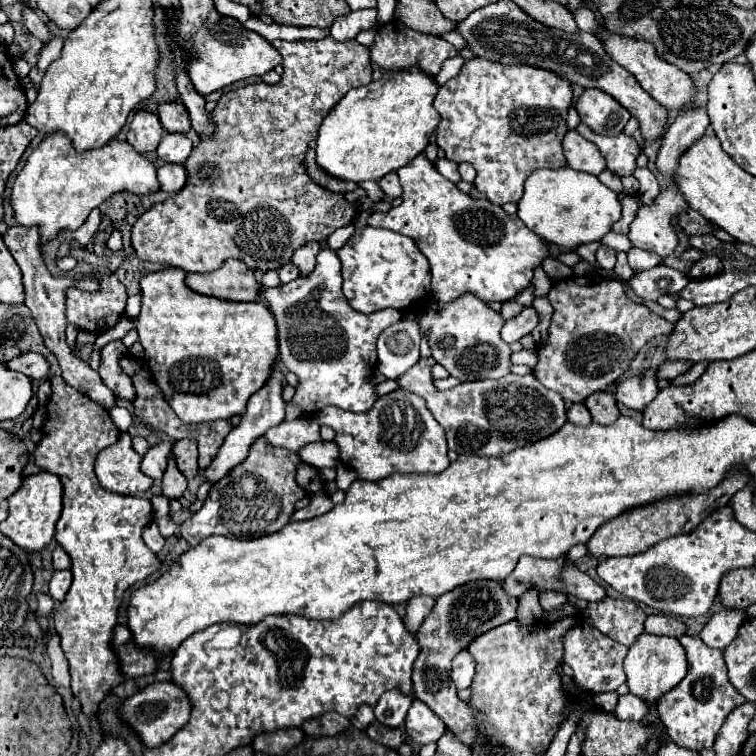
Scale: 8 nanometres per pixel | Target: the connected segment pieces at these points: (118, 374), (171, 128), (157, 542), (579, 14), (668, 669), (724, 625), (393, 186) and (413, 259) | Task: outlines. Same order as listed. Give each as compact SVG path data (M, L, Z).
M109 343L101 349L101 369L99 375L103 383L113 391L113 395L121 401L133 401L135 399L135 387L129 375L125 375L119 367L119 359L127 355L127 347L123 343Z
M181 101L163 103L163 105L159 105L157 113L159 113L161 125L167 133L189 133L191 119Z
M151 523L151 525L145 527L145 531L143 531L143 539L145 539L147 547L149 547L151 551L155 551L155 553L159 553L159 551L163 549L163 545L165 545L165 539L161 537L161 533L159 533L159 529L157 529L155 523Z
M581 7L581 9L573 11L573 17L575 17L581 31L589 31L589 33L605 31L605 27L595 19L595 13L589 7Z
M643 631L635 645L629 647L627 657L625 657L625 675L627 675L627 685L631 693L643 697L649 705L653 705L659 695L667 693L669 689L675 687L687 673L687 661L685 661L685 651L679 639L675 637L661 637L661 635L651 635Z
M723 609L719 613L715 613L709 623L703 627L701 631L701 639L707 647L719 649L723 651L727 645L731 645L731 641L735 639L739 625L745 621L745 613L743 611L735 611L735 609Z
M387 173L383 179L379 179L379 187L383 189L383 193L391 199L401 197L401 185L399 185L399 177L397 173Z
M357 229L337 255L343 263L343 295L355 311L375 313L385 307L403 311L431 289L427 257L411 237L399 235L391 229Z

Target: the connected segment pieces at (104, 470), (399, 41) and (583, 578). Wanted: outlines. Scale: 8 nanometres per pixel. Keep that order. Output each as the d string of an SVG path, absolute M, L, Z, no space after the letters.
M123 433L115 445L103 449L95 461L99 483L113 493L139 495L145 493L153 479L139 469L141 455L131 447L131 435Z
M391 21L387 25L381 25L375 33L375 43L371 47L371 61L377 63L383 69L391 69L391 71L401 71L401 69L409 69L413 65L421 67L425 73L429 75L437 75L441 71L441 65L445 59L457 55L457 49L447 43L445 39L437 37L437 35L427 35L427 33L419 33L415 29L405 27L399 21Z
M535 557L519 559L517 567L503 581L503 587L511 597L521 597L521 593L525 593L525 589L529 585L535 585L539 589L539 593L545 593L545 591L567 593L567 595L575 595L585 601L601 601L605 597L605 589L597 581L593 581L589 575L581 573L575 565L563 567L563 557L559 557L559 559L535 559Z

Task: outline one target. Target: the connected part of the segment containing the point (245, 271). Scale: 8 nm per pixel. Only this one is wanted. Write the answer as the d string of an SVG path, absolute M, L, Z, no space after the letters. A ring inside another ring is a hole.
M227 259L211 273L187 273L185 283L197 293L229 301L255 301L259 293L259 281L239 259Z

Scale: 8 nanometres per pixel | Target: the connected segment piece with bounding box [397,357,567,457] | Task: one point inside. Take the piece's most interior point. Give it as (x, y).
(486, 418)

